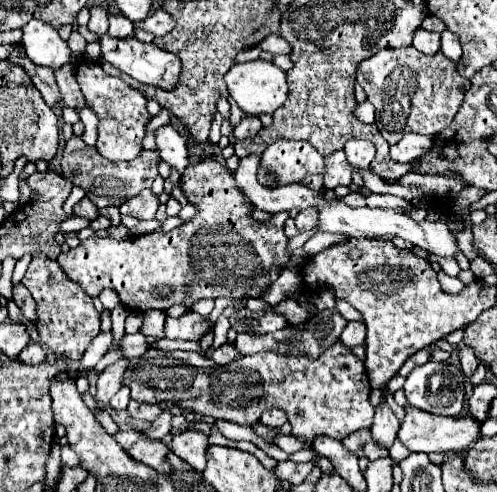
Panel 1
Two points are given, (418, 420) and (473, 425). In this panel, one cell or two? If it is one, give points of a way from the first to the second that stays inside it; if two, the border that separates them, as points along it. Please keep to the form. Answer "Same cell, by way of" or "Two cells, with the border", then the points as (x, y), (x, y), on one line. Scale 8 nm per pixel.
Same cell, by way of (445, 428)

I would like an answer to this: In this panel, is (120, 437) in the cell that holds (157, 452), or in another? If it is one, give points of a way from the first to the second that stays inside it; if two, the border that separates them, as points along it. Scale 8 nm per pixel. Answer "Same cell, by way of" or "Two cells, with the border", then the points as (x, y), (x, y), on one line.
Two cells, with the border (127, 452), (127, 450), (129, 450), (129, 448), (131, 448), (131, 446), (133, 446), (135, 442), (137, 442), (137, 440), (151, 440)

